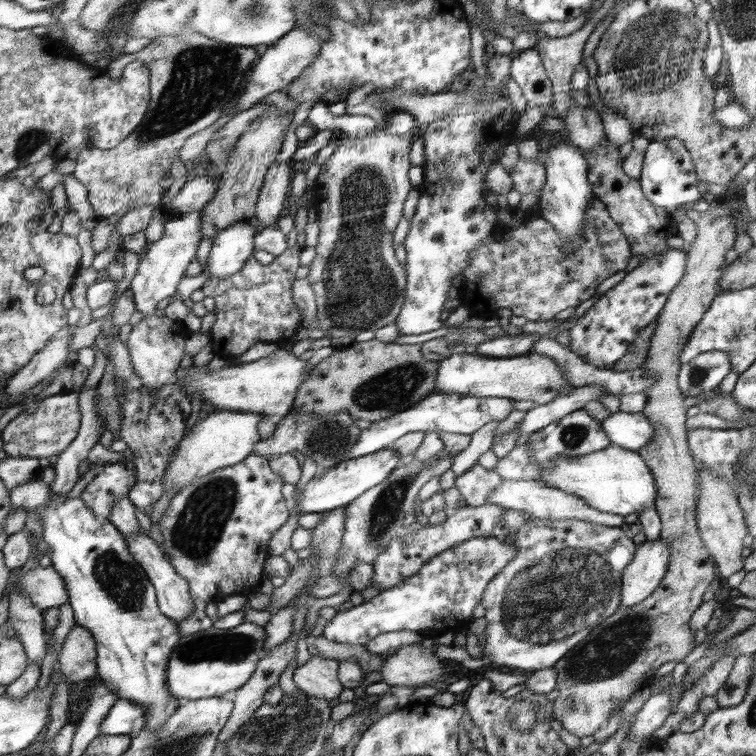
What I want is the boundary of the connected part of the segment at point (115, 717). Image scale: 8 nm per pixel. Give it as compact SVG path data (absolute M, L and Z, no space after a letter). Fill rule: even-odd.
M120 698L104 718L99 734L134 736L145 728L146 715L145 708Z

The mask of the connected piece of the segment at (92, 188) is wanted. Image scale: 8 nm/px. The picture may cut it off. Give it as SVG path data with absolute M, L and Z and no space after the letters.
M184 27L178 35L154 38L143 50L130 54L130 58L146 63L150 71L150 108L142 124L111 150L82 149L73 172L73 177L86 187L87 201L100 219L145 204L162 204L160 200L166 196L160 180L168 174L178 150L194 132L208 128L230 110L258 54L255 48L217 42L192 27Z

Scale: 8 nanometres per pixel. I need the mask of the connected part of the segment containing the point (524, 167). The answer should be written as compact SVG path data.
M519 158L509 174L512 177L514 190L518 190L521 195L543 191L547 181L544 165L530 160L526 161L523 158Z

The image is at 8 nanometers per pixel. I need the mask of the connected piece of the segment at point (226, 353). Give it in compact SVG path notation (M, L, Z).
M298 244L295 247L285 250L267 265L256 259L254 255L243 266L238 273L227 277L210 277L203 286L206 297L213 298L216 304L216 320L210 330L212 352L216 356L233 360L243 356L256 342L282 343L294 336L298 328L302 326L302 315L296 304L293 302L291 291L293 282L296 280L296 270L300 266L300 252L302 247Z

